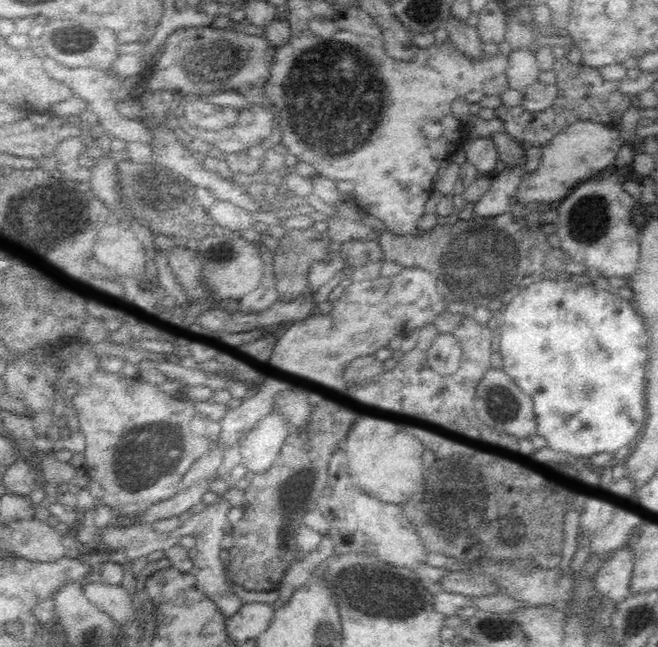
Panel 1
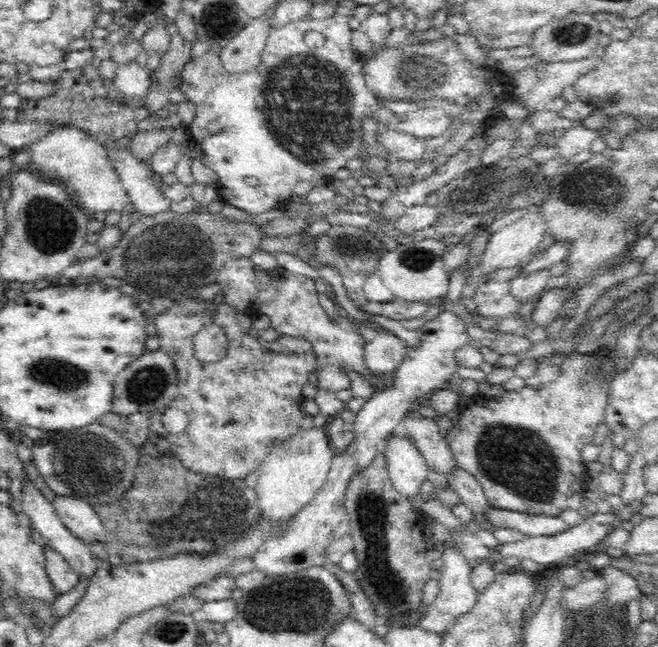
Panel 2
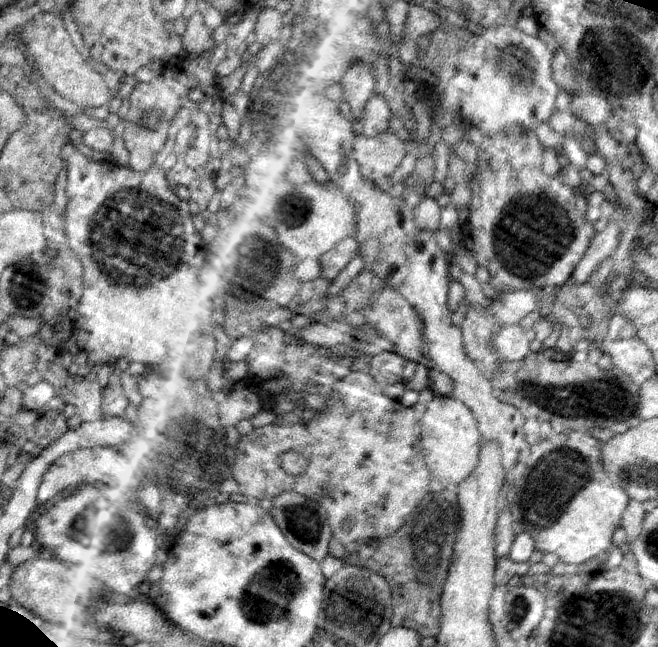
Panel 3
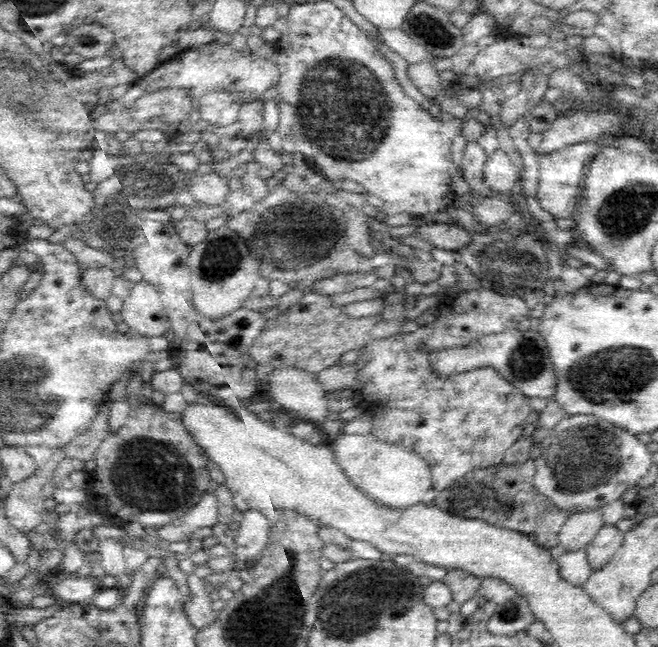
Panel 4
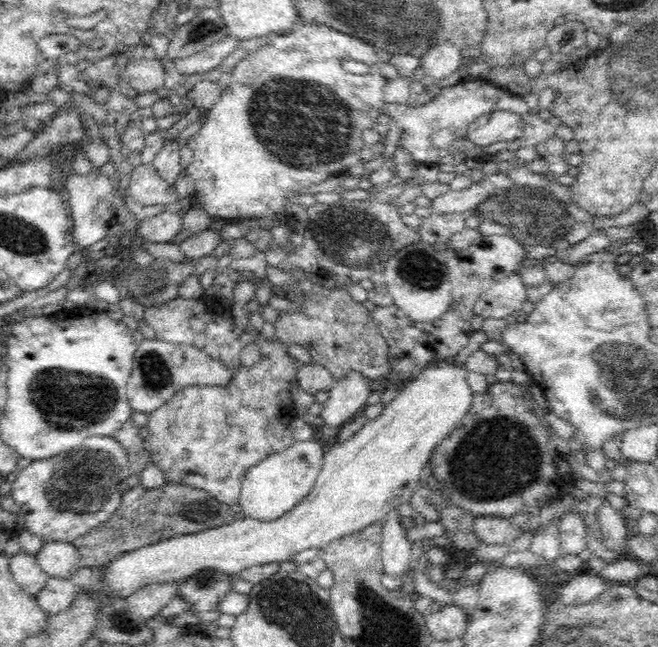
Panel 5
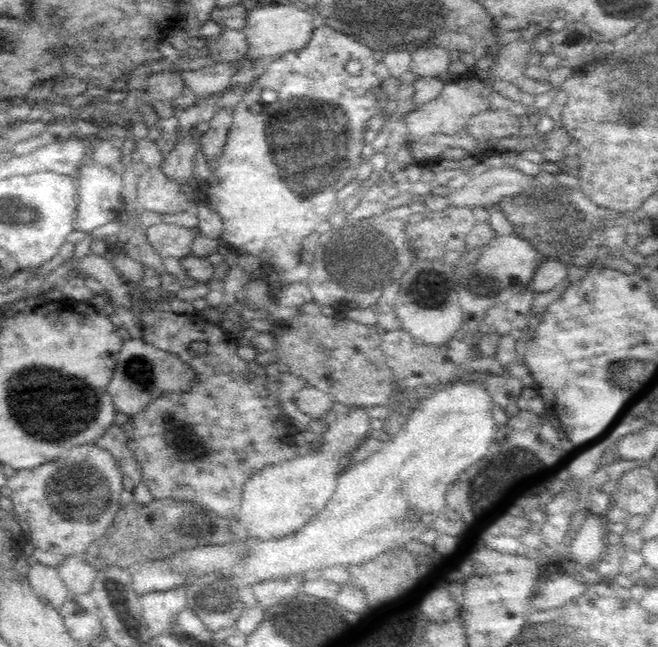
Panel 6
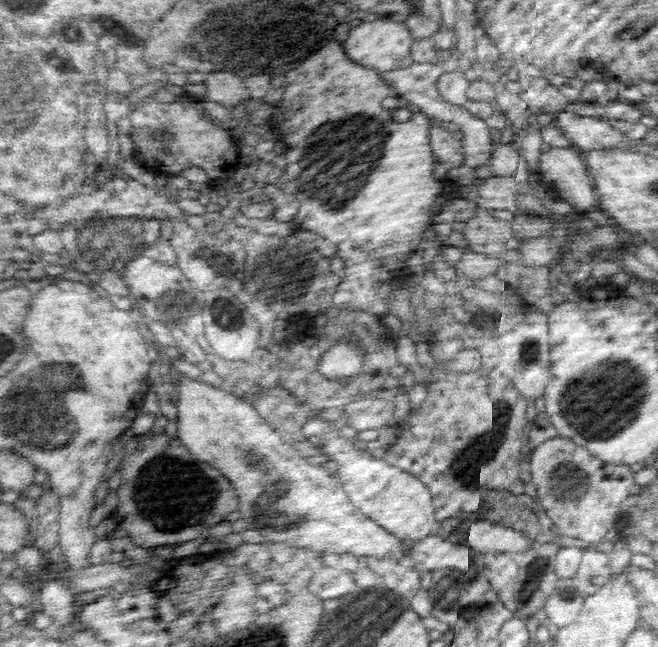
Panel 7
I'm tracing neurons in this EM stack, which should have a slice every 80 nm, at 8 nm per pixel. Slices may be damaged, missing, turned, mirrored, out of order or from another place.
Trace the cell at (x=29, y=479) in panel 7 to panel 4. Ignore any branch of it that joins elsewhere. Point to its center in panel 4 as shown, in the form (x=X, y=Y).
(x=18, y=464)

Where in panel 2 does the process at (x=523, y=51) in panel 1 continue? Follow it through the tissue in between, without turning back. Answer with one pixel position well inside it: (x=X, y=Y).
(x=130, y=78)

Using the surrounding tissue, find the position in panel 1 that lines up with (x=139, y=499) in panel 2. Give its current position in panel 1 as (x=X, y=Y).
(x=541, y=493)

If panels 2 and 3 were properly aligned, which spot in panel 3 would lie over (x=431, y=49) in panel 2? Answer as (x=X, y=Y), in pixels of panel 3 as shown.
(x=129, y=101)

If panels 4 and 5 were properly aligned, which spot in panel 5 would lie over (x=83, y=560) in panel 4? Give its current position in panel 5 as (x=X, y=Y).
(x=604, y=542)

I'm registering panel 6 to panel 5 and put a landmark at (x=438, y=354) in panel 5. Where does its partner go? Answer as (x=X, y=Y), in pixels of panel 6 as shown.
(x=454, y=378)

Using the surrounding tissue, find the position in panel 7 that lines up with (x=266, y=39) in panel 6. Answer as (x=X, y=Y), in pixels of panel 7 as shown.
(x=396, y=46)

